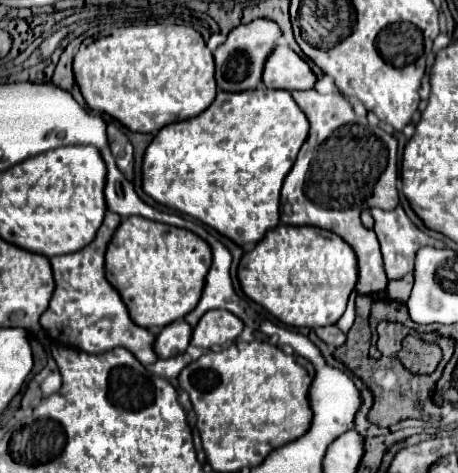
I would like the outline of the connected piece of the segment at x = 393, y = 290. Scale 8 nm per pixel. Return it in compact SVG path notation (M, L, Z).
M414 273L406 275L402 281L390 281L388 283L388 293L390 293L390 299L396 299L396 301L406 301L408 295L410 295L410 287L414 283Z

